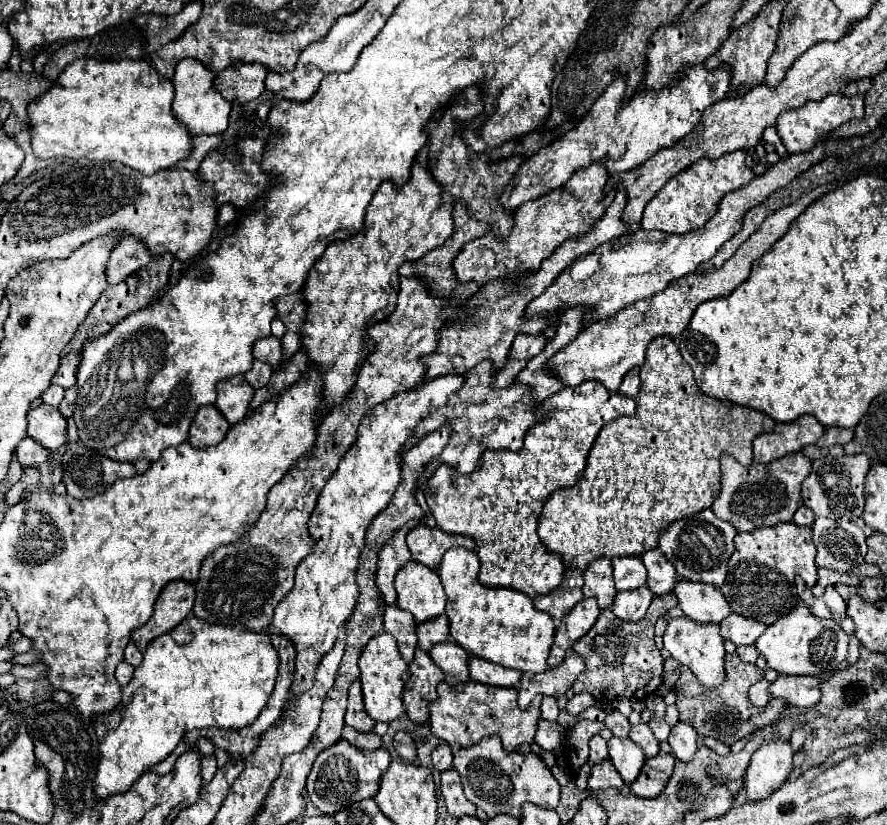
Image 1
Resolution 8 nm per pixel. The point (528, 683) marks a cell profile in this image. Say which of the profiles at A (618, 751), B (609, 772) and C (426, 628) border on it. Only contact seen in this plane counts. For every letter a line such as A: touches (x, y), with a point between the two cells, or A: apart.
A: apart
B: apart
C: apart

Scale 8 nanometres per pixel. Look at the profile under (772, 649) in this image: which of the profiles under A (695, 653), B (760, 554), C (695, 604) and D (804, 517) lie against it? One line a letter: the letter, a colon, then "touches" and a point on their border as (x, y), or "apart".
A: apart
B: touches (784, 614)
C: apart
D: apart

